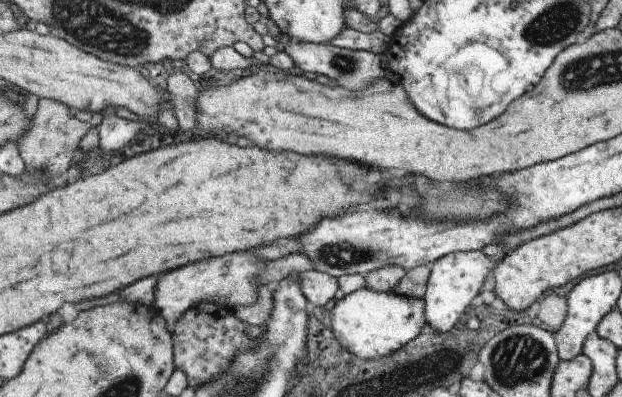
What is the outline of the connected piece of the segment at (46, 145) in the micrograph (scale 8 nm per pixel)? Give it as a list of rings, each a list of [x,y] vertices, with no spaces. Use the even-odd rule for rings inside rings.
[[[41,98],[33,117],[31,130],[16,141],[18,155],[25,165],[25,170],[29,173],[42,170],[47,175],[52,175],[54,179],[58,175],[58,185],[62,185],[70,175],[68,169],[74,161],[80,141],[84,139],[86,133],[90,132],[90,127],[98,127],[102,118],[101,112],[93,111],[89,121],[80,121],[78,117],[70,115],[70,106],[66,103],[52,98]]]

